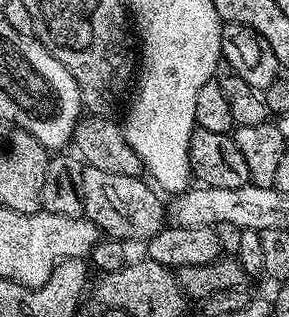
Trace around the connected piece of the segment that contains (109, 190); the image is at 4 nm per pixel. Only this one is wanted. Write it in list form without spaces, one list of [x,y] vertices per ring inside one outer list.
[[[87,166],[83,171],[84,215],[93,225],[99,227],[104,235],[112,238],[152,238],[165,225],[165,202],[143,181],[142,177],[121,176],[117,172],[101,172],[101,168]]]

